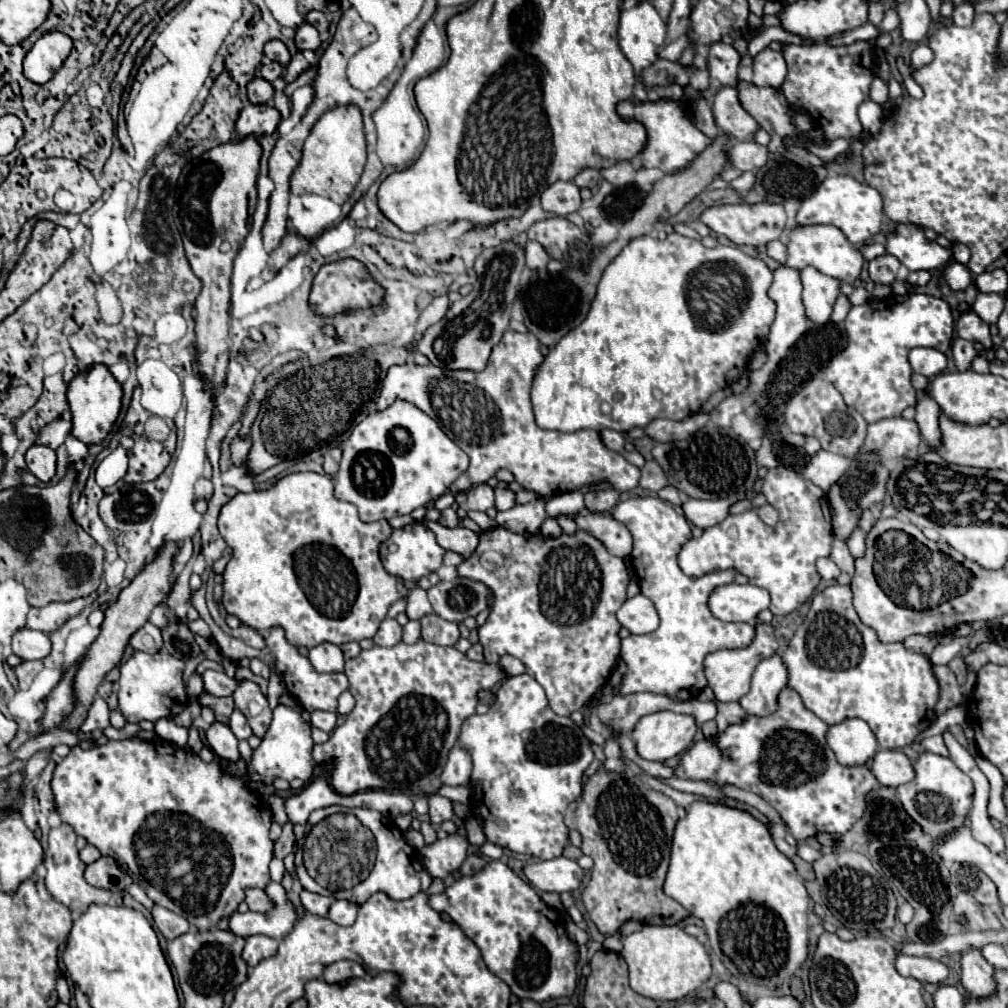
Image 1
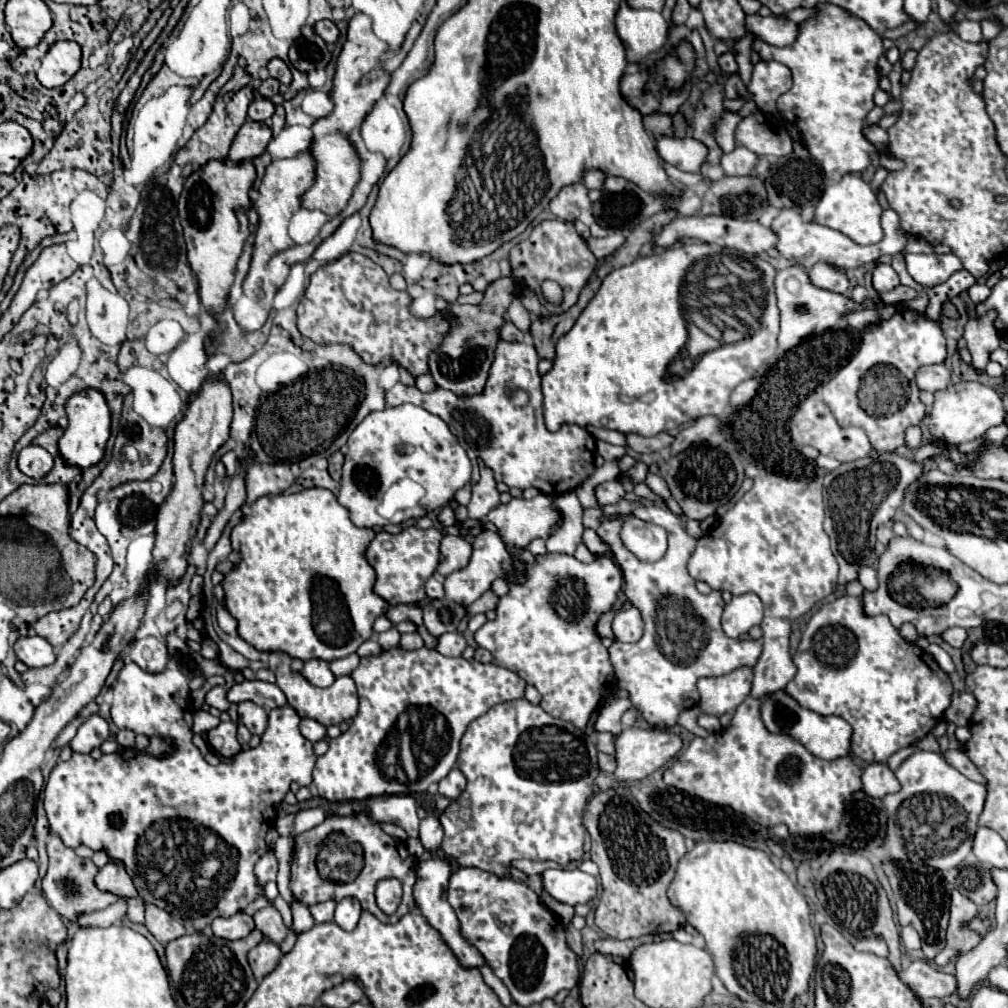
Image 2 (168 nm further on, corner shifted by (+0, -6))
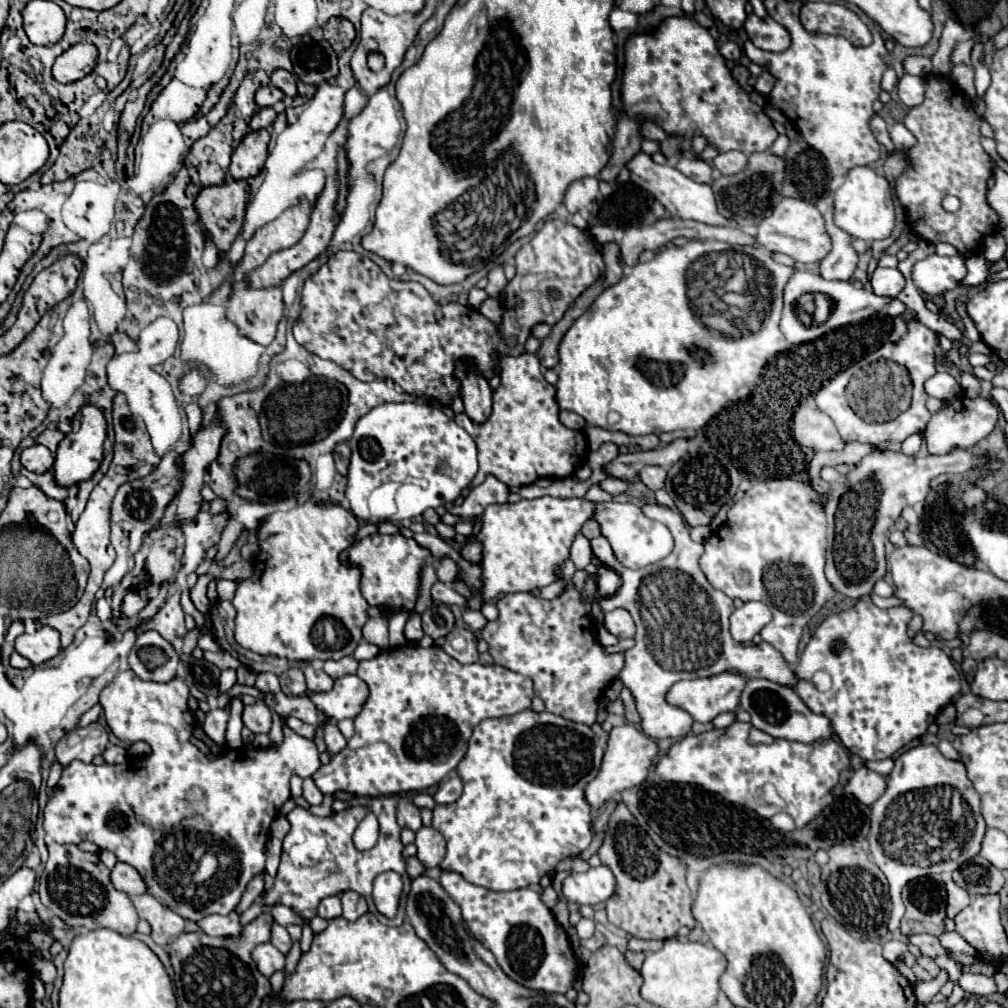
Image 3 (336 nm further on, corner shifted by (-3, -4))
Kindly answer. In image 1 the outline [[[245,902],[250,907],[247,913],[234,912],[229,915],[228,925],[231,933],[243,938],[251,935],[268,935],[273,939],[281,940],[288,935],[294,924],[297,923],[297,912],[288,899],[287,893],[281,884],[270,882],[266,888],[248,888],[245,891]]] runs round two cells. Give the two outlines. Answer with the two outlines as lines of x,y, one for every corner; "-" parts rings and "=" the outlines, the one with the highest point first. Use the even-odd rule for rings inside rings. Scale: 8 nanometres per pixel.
270,882
263,891
275,906
266,913
232,913
228,919
231,933
243,938
261,934
281,940
292,931
294,924
297,923
297,912
289,901
284,887
277,882
=
248,888
248,890
245,891
245,895
245,902
248,907
250,907
249,911
251,912
266,913
275,906
275,903
271,902
270,897
266,895
263,889

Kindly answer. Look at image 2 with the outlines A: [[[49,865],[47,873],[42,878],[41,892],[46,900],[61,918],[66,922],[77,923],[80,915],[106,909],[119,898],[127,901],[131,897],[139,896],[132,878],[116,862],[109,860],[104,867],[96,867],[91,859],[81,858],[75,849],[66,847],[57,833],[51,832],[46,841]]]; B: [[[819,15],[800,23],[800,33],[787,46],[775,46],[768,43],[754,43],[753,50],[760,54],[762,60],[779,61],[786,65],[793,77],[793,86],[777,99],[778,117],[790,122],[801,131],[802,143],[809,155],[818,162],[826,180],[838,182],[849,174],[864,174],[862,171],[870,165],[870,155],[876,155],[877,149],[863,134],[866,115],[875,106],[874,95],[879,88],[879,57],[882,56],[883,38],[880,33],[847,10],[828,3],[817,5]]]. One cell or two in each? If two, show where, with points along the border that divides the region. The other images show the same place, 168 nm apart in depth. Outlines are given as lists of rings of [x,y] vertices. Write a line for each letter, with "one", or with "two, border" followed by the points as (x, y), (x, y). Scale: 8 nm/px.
A: two, border (99, 868), (93, 878), (94, 883), (100, 889), (109, 891), (118, 898)
B: one

